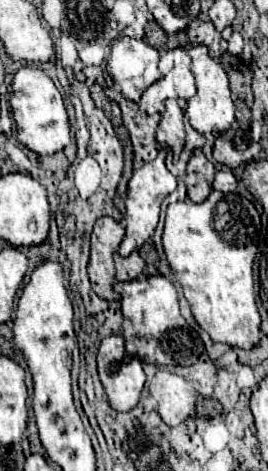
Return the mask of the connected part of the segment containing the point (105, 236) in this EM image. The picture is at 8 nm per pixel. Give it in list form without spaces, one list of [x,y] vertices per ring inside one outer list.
[[[101,217],[91,233],[91,259],[89,259],[89,279],[97,297],[105,301],[119,301],[119,293],[113,291],[115,267],[113,253],[125,237],[125,229],[111,217]]]

